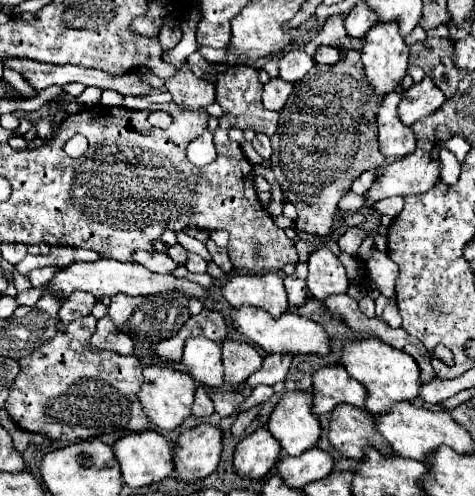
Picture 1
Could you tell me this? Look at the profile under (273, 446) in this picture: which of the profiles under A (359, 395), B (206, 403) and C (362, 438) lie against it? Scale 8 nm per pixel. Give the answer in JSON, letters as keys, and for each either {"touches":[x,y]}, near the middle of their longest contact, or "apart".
{"A":"apart","B":"apart","C":"apart"}

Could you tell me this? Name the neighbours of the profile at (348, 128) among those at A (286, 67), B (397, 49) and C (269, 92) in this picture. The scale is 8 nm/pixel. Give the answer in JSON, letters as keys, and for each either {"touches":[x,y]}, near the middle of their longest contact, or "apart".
{"A":{"touches":[307,71]},"B":{"touches":[368,78]},"C":{"touches":[288,98]}}

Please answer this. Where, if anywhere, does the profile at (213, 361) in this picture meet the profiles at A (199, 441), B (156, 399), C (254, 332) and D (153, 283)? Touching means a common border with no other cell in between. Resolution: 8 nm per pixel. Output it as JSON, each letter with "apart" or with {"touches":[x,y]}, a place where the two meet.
{"A":"apart","B":{"touches":[191,376]},"C":"apart","D":"apart"}

